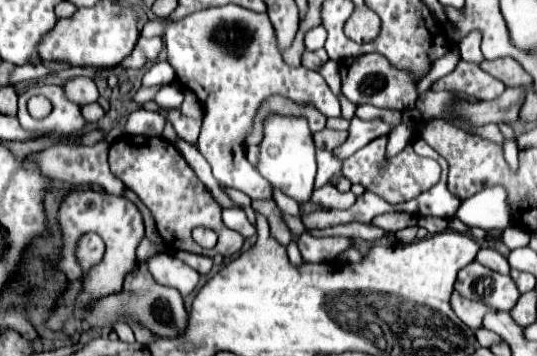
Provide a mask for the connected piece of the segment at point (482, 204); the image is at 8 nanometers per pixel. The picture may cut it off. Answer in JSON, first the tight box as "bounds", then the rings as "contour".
{"bounds":[457,185,515,231],"contour":[[[493,185],[465,199],[457,211],[457,217],[469,227],[481,227],[485,231],[505,231],[515,221],[507,205],[509,203],[505,187]]]}

